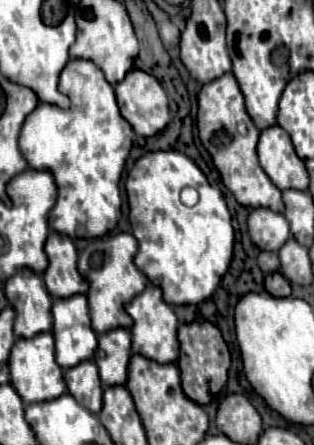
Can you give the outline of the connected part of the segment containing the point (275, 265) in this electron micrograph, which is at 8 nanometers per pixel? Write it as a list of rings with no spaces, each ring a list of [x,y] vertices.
[[[259,252],[257,264],[259,264],[259,268],[261,268],[265,274],[279,270],[279,260],[277,260],[277,254],[275,254],[275,252]]]

